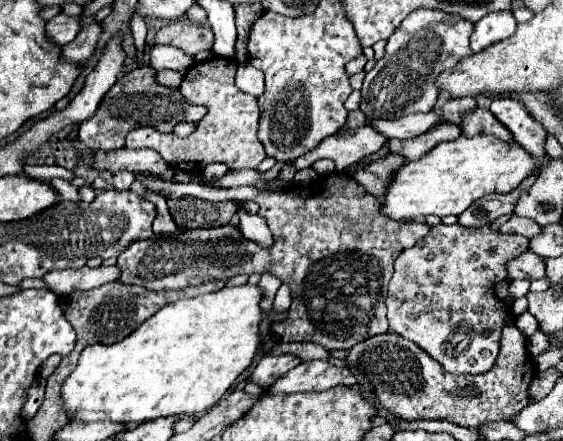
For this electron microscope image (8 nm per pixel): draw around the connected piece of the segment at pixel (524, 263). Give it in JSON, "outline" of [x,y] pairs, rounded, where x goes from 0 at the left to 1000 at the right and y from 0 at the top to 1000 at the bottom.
{"outline":[[[934,569],[924,587],[906,592],[906,633],[959,633],[970,628],[970,596],[945,569]]]}

